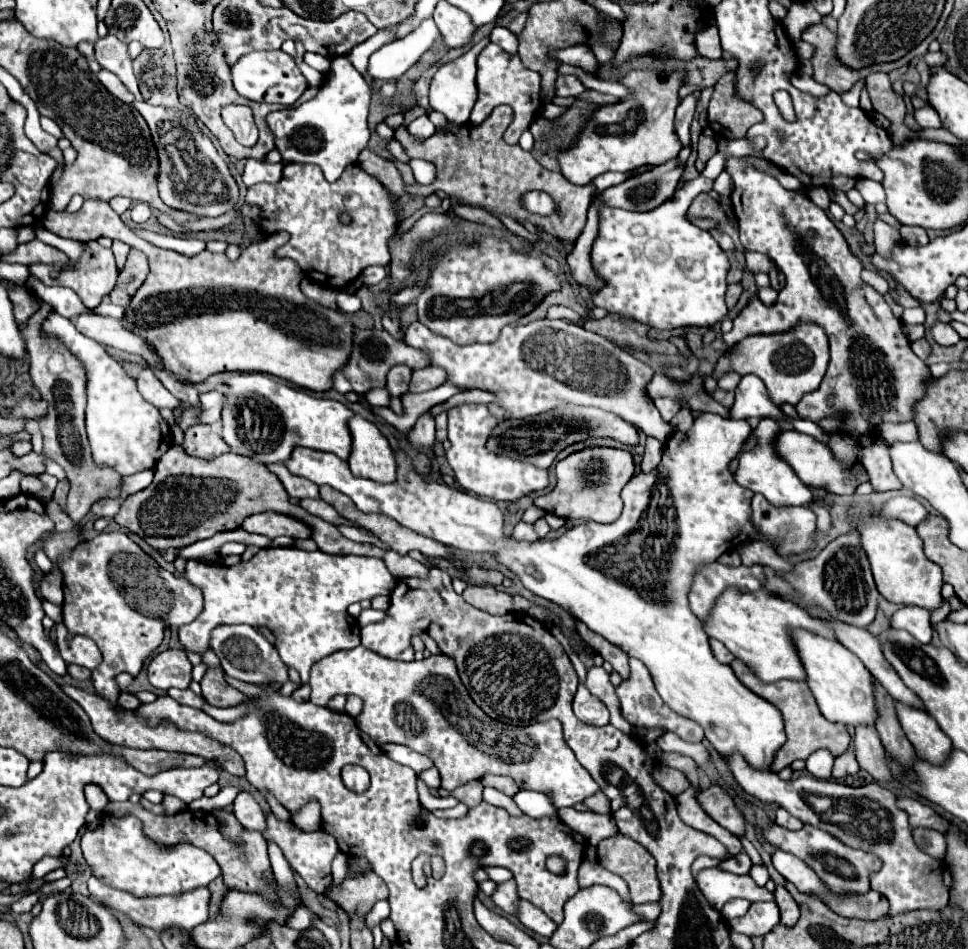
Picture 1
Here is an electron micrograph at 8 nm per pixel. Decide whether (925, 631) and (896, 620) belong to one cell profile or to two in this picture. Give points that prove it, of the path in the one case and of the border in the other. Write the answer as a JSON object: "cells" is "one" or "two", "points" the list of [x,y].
{"cells":"one","points":[[910,626]]}

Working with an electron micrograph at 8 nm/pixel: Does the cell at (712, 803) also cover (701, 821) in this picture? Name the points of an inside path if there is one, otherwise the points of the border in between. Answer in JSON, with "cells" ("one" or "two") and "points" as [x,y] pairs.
{"cells":"two","points":[[702,790],[698,796],[701,807],[721,827],[724,827],[727,831],[734,833],[740,838]]}

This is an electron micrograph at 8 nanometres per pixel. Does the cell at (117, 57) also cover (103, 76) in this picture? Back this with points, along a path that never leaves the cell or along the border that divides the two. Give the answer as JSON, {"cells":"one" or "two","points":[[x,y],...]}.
{"cells":"two","points":[[102,68],[114,73],[121,80],[121,83],[134,95],[134,100]]}

